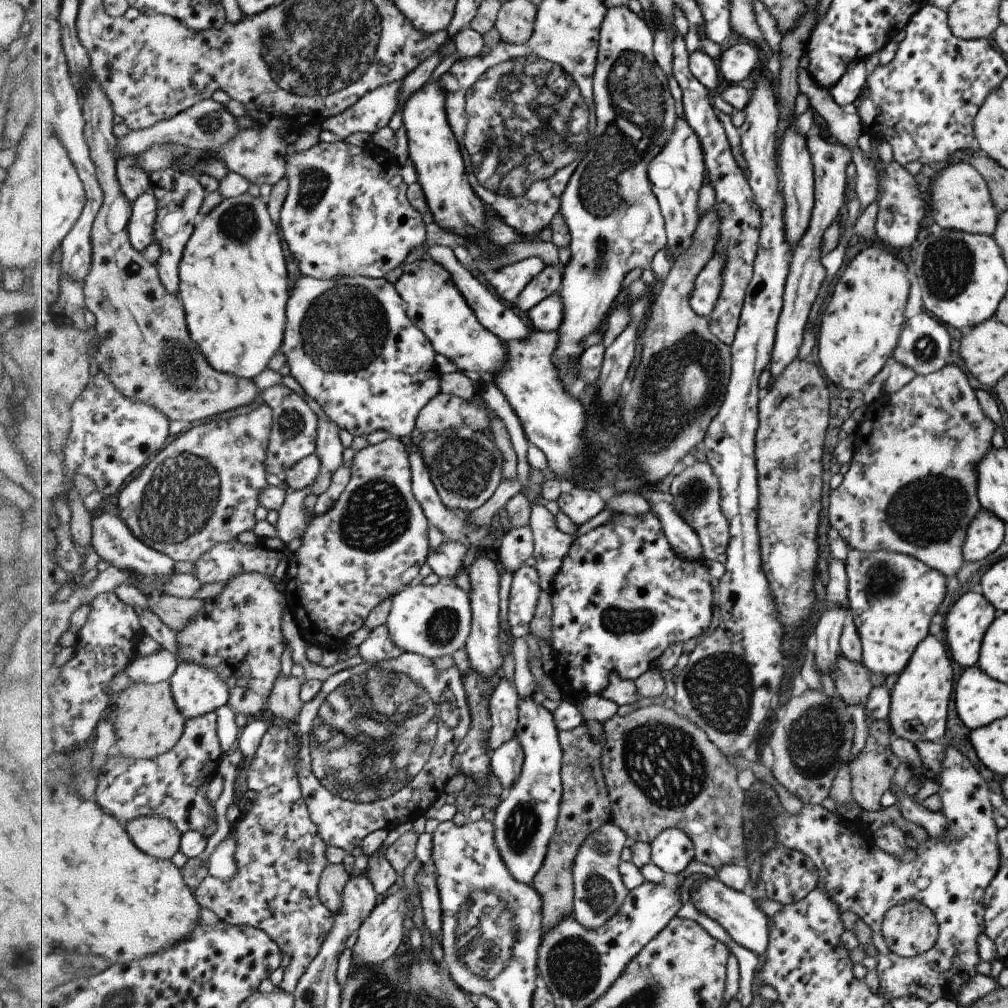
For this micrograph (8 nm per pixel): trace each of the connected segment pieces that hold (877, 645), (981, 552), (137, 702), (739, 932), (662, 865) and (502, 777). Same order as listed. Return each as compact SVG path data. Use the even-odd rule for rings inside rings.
M848 548L843 564L847 579L847 610L861 643L862 665L873 674L899 674L915 647L928 635L931 616L936 613L945 596L944 576L912 556L884 550L863 552Z
M980 508L967 525L961 545L962 559L975 562L995 552L1004 537L1003 525L1004 522L992 512Z
M170 681L157 684L135 682L115 696L113 707L116 710L115 722L118 742L112 749L113 755L127 758L160 760L163 752L175 748L183 736L187 718L175 702Z
M706 876L692 878L698 878L699 881L698 887L690 897L695 908L718 922L737 944L757 956L766 953L770 943L770 918L758 907L755 899L748 896L747 892L731 888L719 878Z
M677 827L664 830L652 842L652 862L667 874L681 874L695 859L694 839Z
M511 739L496 751L491 752L492 772L507 792L519 780L525 762L526 754L519 739Z

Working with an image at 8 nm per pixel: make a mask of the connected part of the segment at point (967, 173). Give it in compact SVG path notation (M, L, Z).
M955 162L941 168L930 184L928 213L942 229L991 235L999 212L991 202L983 177L969 164Z

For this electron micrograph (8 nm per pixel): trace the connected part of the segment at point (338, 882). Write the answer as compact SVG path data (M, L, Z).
M329 863L320 876L318 895L335 916L342 909L343 893L351 877L352 874L345 870L343 863Z

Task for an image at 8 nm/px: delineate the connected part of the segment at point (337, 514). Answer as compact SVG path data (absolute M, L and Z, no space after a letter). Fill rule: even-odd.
M389 437L380 443L368 445L360 451L355 452L351 467L351 477L347 486L328 511L314 515L309 521L304 535L302 536L302 544L295 552L296 560L295 562L291 560L291 566L288 567L287 570L285 582L293 582L293 594L289 594L289 596L293 596L293 609L291 613L295 620L297 620L300 628L305 622L311 622L311 628L315 628L315 632L319 632L319 636L323 636L323 638L327 636L327 638L331 638L331 640L345 642L347 638L355 634L355 632L366 624L366 620L370 617L374 608L377 608L383 601L389 600L389 598L407 588L407 586L418 582L420 579L419 574L421 574L419 570L423 568L425 562L428 562L431 551L430 525L429 519L426 517L426 511L421 506L421 503L418 501L412 489L410 454L407 452L405 444L399 440L399 437Z

